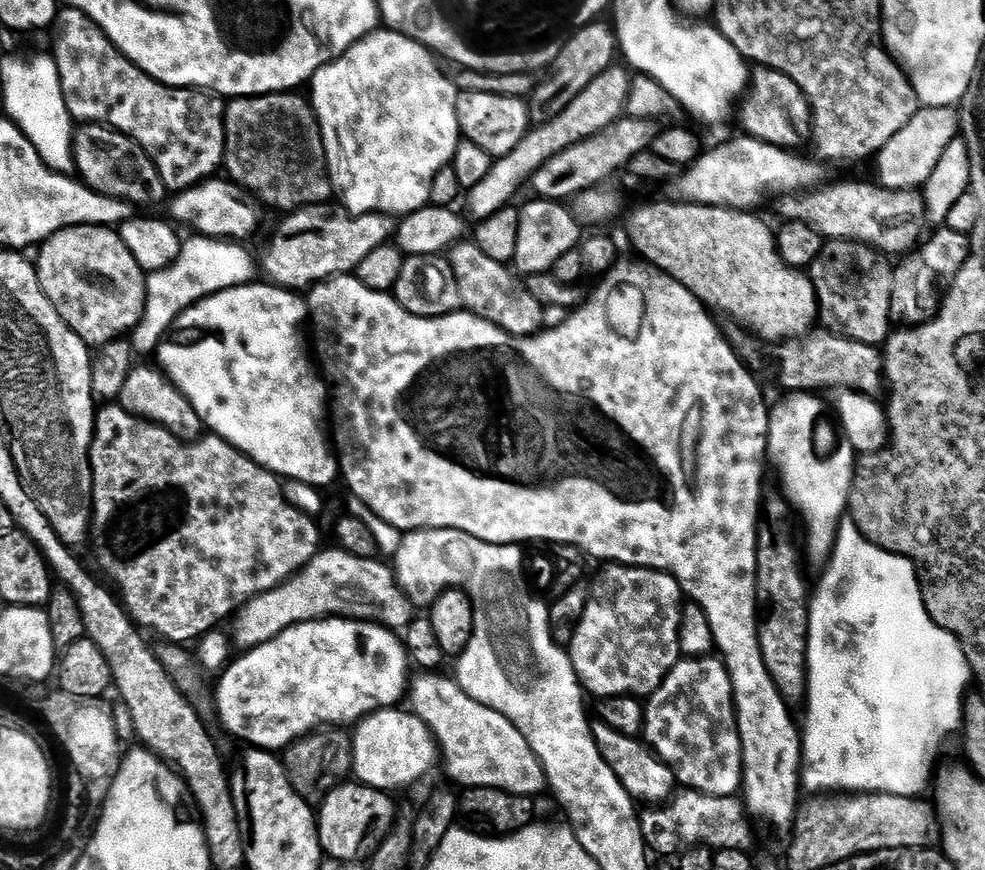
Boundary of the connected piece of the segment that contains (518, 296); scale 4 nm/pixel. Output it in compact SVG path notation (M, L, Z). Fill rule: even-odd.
M472 240L449 249L448 257L462 293L462 306L483 320L498 324L515 336L532 336L543 329L545 305L540 304L527 283L509 266L490 258Z

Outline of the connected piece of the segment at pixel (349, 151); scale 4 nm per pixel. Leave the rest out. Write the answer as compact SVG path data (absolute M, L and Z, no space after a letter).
M377 30L362 37L336 60L320 65L312 76L310 99L322 130L332 187L352 215L417 212L430 201L434 174L451 165L462 139L456 109L458 89L436 63L437 57L418 41L401 32Z

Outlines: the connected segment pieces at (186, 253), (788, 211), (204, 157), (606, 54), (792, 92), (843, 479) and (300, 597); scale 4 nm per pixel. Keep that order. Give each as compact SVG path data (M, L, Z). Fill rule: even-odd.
M192 234L183 241L179 258L171 266L151 273L147 280L147 304L143 318L130 334L137 353L155 353L165 336L175 325L177 317L198 301L218 292L238 290L243 284L253 283L258 264L240 242L221 240L219 237Z
M860 180L826 184L783 193L777 199L777 214L784 220L806 222L806 226L818 230L828 240L860 240L889 254L913 251L921 239L920 231L926 228L924 198L919 191L890 190L881 188L879 183L863 184Z
M61 7L56 13L56 65L66 98L68 113L76 122L108 124L120 132L133 136L150 154L160 172L165 189L192 188L200 181L213 177L216 167L224 162L224 110L225 101L214 92L198 88L172 88L146 74L130 58L126 58L112 45L112 40L82 10Z
M593 22L578 29L562 46L562 52L552 63L550 71L543 77L544 81L537 83L534 88L536 104L544 111L544 114L561 112L602 70L613 67L618 60L618 43L616 29L611 23ZM548 76L548 77L547 77Z
M760 66L751 73L739 104L740 124L744 127L741 129L755 140L794 150L798 148L800 136L806 138L812 133L812 107L808 105L808 99L792 79L773 68Z
M806 392L784 394L777 404L771 405L768 413L768 447L776 452L776 460L780 463L780 476L784 479L782 488L790 497L797 513L802 517L803 527L806 529L806 556L809 561L823 565L832 554L832 547L836 544L836 535L840 529L841 520L848 512L848 499L852 489L852 479L856 473L855 463L848 460L823 460L816 453L816 423L824 412L824 404L819 395Z
M339 546L331 547L317 552L305 568L283 580L277 588L258 594L239 609L245 649L256 648L282 634L282 630L311 620L347 618L367 620L393 630L408 627L414 615L414 605L412 597L396 580L393 565L383 564L380 558L355 556Z

